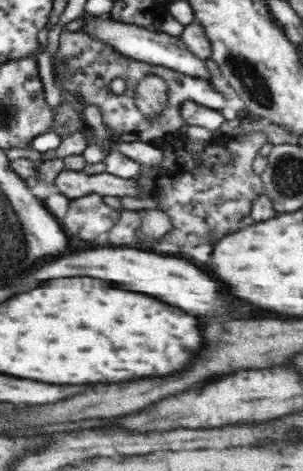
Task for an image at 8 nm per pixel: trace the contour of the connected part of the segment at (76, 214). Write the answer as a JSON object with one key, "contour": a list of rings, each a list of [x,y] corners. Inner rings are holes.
{"contour":[[[97,193],[70,199],[69,206],[63,224],[83,240],[95,240],[99,234],[105,236],[120,219],[120,211],[111,208]]]}

